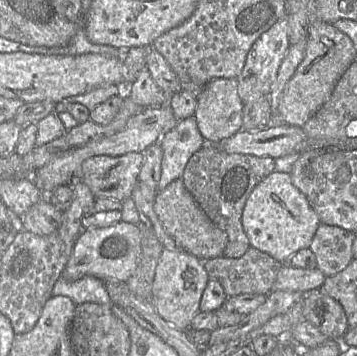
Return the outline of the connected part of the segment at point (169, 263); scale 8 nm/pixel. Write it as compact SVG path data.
M163 248L152 286L154 307L170 325L178 329L190 328L192 319L200 311L201 297L209 279L203 260L185 250Z

